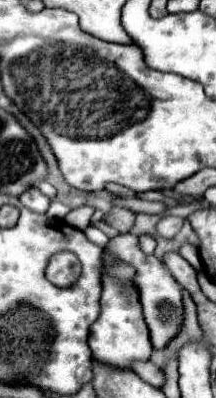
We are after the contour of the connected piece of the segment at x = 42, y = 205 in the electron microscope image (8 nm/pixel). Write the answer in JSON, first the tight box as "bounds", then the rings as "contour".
{"bounds":[20,188,50,214],"contour":[[[30,188],[28,192],[24,192],[20,196],[20,202],[26,208],[30,208],[32,212],[40,212],[40,214],[44,214],[48,210],[48,204],[50,204],[50,200],[44,194],[40,194],[40,190],[34,190],[34,188]]]}

